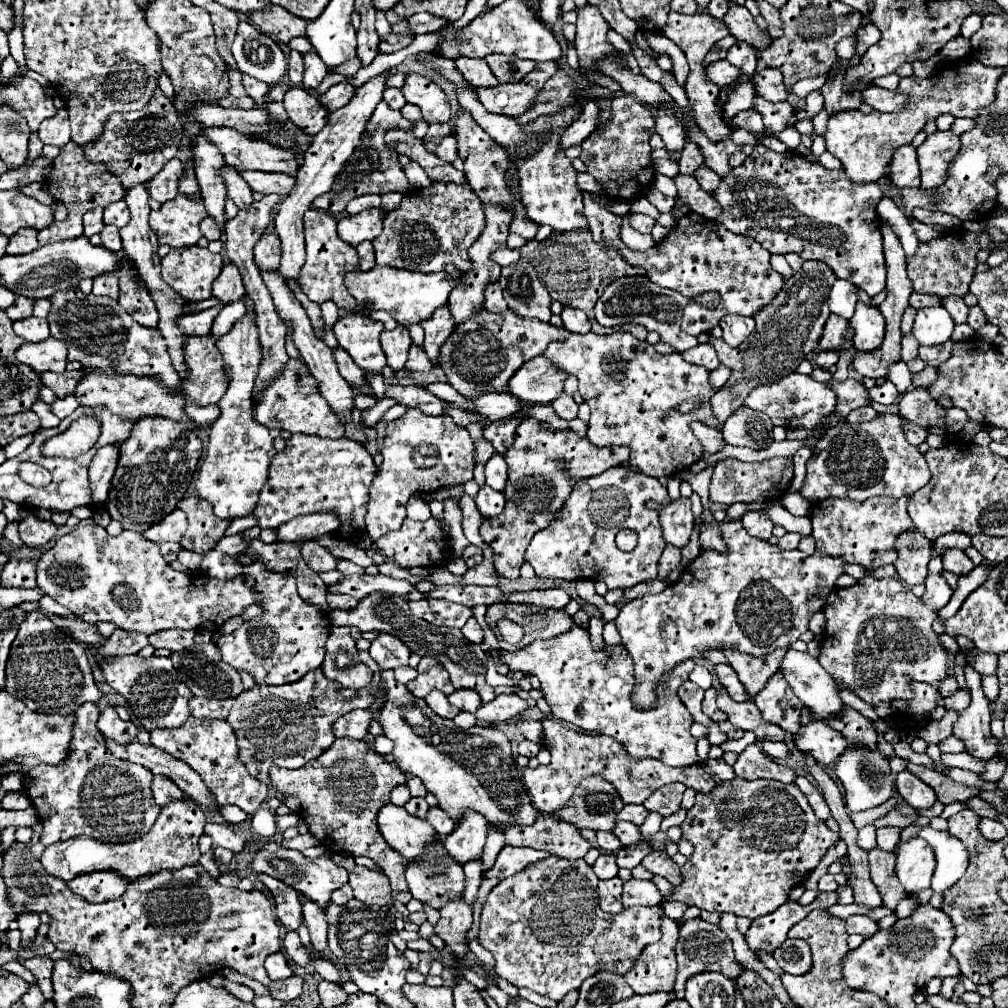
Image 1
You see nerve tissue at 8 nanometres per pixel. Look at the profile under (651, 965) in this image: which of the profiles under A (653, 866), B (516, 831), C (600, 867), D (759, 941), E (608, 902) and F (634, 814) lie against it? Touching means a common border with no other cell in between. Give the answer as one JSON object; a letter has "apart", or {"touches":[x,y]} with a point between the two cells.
{"A":"apart","B":"apart","C":"apart","D":"apart","E":"apart","F":"apart"}

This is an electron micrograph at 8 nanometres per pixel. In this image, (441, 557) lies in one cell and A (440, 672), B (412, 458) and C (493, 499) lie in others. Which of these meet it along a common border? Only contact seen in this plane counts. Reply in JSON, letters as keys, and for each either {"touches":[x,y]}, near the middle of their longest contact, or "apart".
{"A":"apart","B":{"touches":[390,531]},"C":"apart"}

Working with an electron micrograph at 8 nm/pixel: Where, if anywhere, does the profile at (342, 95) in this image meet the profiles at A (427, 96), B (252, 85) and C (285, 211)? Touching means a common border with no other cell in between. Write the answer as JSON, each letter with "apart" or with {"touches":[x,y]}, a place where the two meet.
{"A":"apart","B":"apart","C":{"touches":[346,103]}}

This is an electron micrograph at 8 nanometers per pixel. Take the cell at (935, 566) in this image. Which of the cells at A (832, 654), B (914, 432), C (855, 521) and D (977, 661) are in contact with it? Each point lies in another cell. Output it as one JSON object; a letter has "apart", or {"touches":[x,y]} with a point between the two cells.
{"A":{"touches":[926,605]},"B":"apart","C":"apart","D":"apart"}

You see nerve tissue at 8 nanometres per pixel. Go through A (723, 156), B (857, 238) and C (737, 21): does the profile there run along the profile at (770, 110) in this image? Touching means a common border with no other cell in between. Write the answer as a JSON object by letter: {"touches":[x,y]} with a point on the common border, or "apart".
{"A":"apart","B":{"touches":[760,115]},"C":"apart"}

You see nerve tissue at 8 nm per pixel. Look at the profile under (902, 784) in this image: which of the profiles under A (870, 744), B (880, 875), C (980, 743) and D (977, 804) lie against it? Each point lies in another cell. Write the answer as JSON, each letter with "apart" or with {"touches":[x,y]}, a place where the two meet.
{"A":"apart","B":"apart","C":"apart","D":"apart"}

